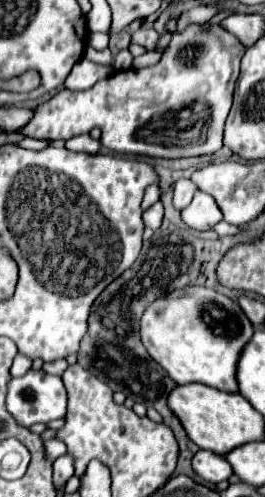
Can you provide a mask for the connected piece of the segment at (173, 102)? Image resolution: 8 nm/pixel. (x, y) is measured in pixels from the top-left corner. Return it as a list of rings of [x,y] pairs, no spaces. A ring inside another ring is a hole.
[[[173,17],[173,19],[169,19],[167,21],[167,33],[171,33],[171,41],[169,41],[169,45],[165,47],[165,51],[163,51],[163,55],[161,55],[161,59],[159,59],[159,63],[155,63],[155,65],[151,65],[151,67],[145,67],[145,69],[127,69],[127,71],[115,71],[113,75],[109,75],[109,77],[105,77],[105,79],[101,79],[101,81],[97,81],[91,89],[87,89],[87,91],[69,91],[69,89],[63,89],[63,91],[59,91],[59,93],[55,93],[47,103],[43,103],[41,107],[37,107],[37,111],[35,111],[35,117],[33,117],[33,121],[25,127],[25,129],[21,129],[21,133],[23,135],[27,135],[27,137],[35,137],[35,139],[63,139],[63,141],[67,141],[67,139],[71,139],[71,137],[77,137],[77,135],[81,135],[81,133],[87,133],[87,131],[91,131],[93,127],[99,127],[101,131],[103,131],[103,135],[101,135],[101,145],[105,145],[107,149],[111,149],[111,151],[115,151],[115,153],[123,153],[123,155],[147,155],[147,157],[163,157],[163,159],[177,159],[177,157],[197,157],[197,155],[213,155],[215,151],[219,151],[221,147],[223,147],[223,132],[225,127],[225,122],[227,119],[227,115],[229,115],[229,109],[231,109],[231,97],[233,97],[233,87],[235,87],[235,73],[237,73],[237,55],[243,55],[243,51],[245,51],[245,47],[243,45],[239,45],[239,41],[235,39],[235,37],[231,37],[229,33],[225,35],[225,43],[221,41],[221,37],[217,35],[217,33],[213,33],[211,29],[211,25],[197,25],[197,23],[193,23],[193,25],[189,25],[189,27],[185,27],[185,31],[177,31],[177,21],[179,21],[179,17]],[[195,101],[207,101],[207,105],[211,105],[211,125],[207,127],[207,133],[199,139],[199,141],[189,141],[189,137],[175,137],[173,139],[173,133],[171,133],[171,125],[169,125],[169,129],[163,129],[163,117],[165,115],[169,115],[169,113],[175,113],[175,111],[179,111],[179,109],[185,109],[187,105],[195,105]]]

